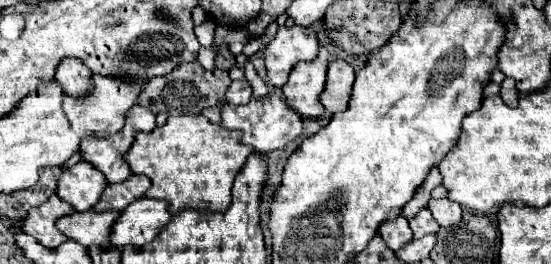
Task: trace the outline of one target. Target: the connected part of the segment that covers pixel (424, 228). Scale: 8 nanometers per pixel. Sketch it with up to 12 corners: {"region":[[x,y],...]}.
{"region":[[428,208],[410,222],[414,238],[438,232],[438,222]]}

